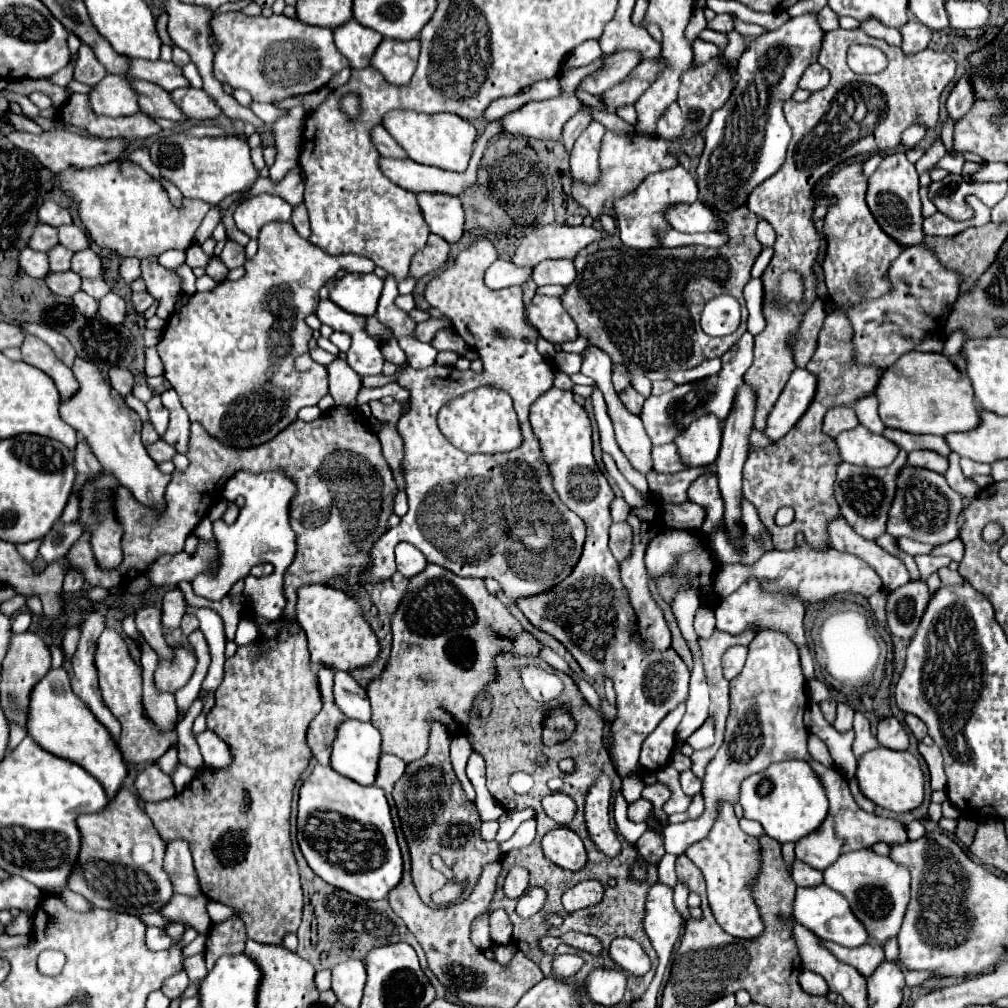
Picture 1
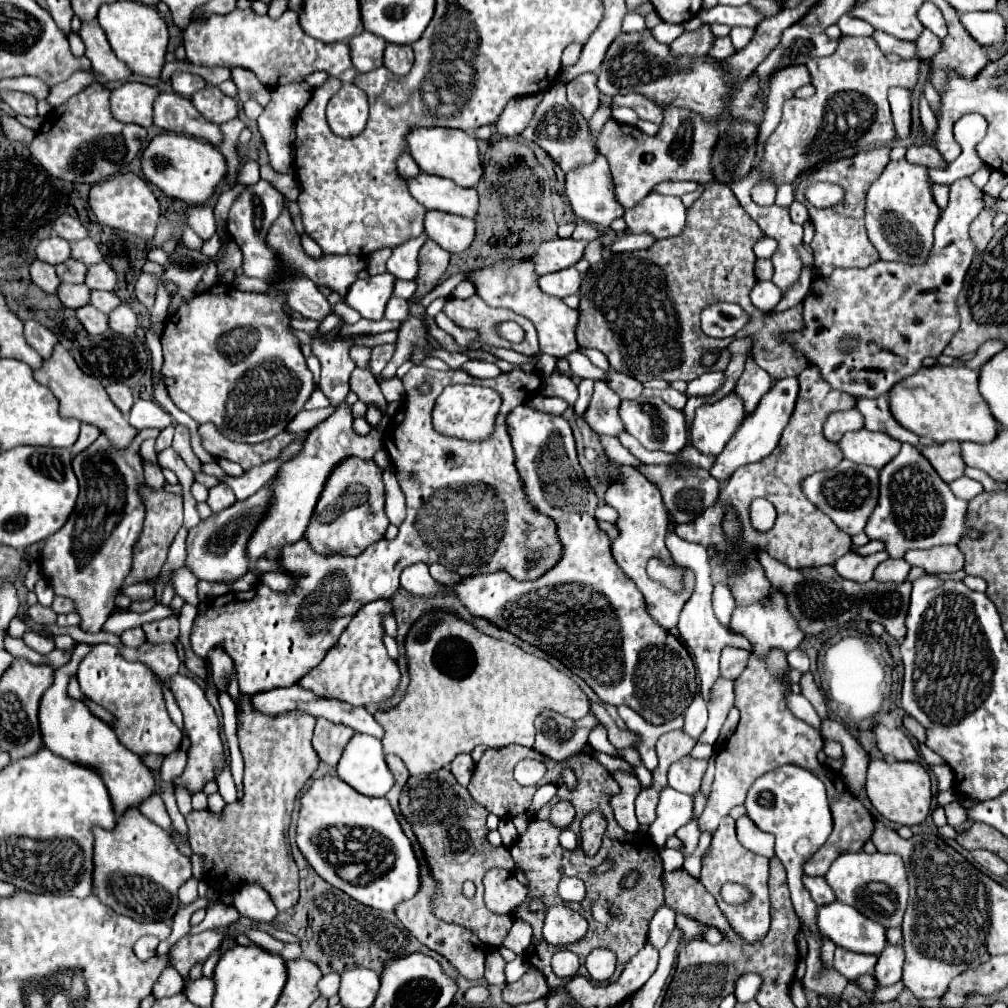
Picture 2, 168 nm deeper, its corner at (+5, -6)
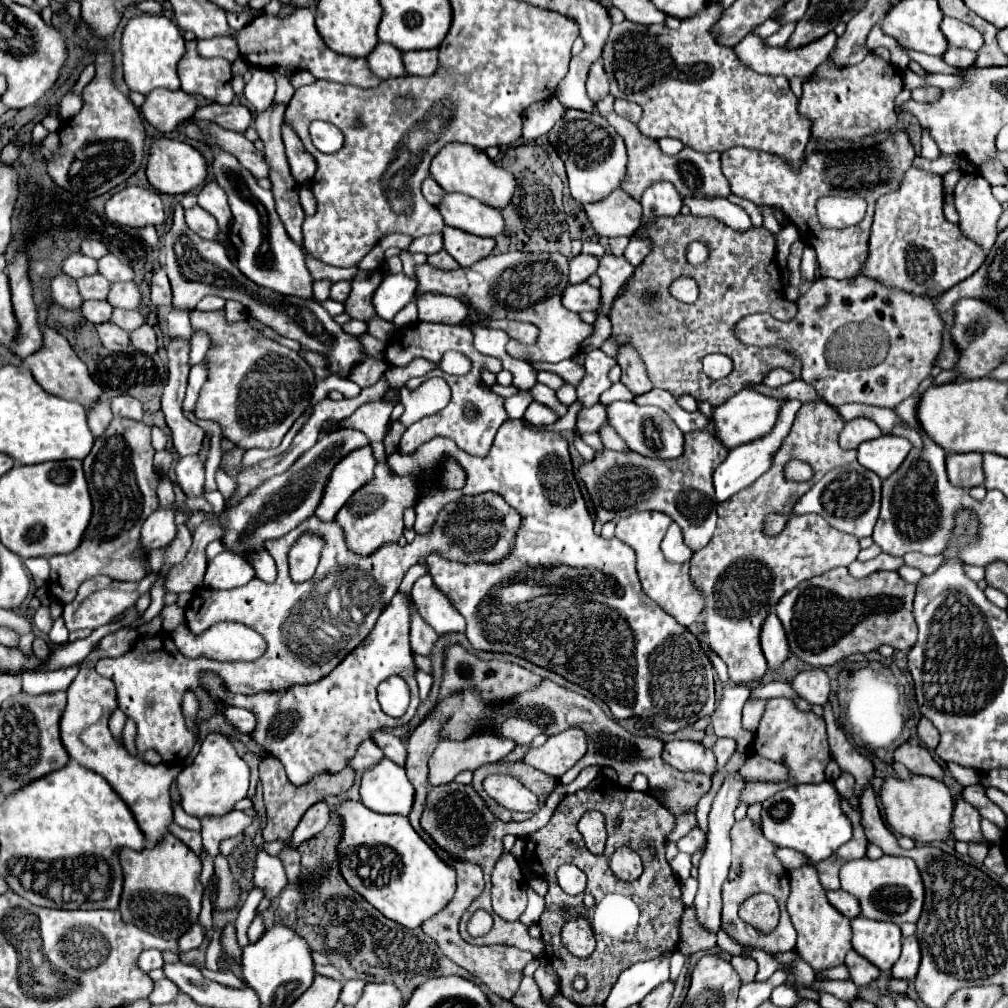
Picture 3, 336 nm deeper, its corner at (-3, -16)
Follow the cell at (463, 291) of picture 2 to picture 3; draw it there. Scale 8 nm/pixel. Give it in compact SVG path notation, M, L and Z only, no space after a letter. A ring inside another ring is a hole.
M424 294L416 298L418 314L422 320L432 322L448 322L448 324L460 324L468 316L468 308L464 302L452 298L452 296L436 296L436 294Z

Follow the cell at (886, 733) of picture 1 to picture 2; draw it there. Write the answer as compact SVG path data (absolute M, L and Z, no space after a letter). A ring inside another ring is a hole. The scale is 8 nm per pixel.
M878 726L874 730L874 734L878 740L878 748L884 756L894 758L894 760L918 760L920 758L920 754L912 746L912 742L904 730L898 730L898 728L888 730L884 726Z

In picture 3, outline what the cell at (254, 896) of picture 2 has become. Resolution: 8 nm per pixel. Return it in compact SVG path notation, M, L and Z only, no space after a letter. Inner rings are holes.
M262 834L254 838L256 844L256 872L254 872L254 886L262 888L268 898L276 898L282 888L288 884L284 864L280 858L268 856L264 850L260 852L260 844L264 842Z

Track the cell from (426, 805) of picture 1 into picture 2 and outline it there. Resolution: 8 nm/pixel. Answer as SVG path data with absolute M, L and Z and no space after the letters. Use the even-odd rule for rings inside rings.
M448 768L434 774L410 776L406 786L402 788L398 802L402 816L412 826L412 832L416 834L418 844L424 850L430 874L436 882L432 908L434 916L472 930L486 946L500 946L514 920L508 914L496 914L484 906L482 876L494 866L512 870L514 862L508 848L494 848L486 842L488 810L476 804L468 790L460 784L456 790L456 780ZM466 880L472 880L476 886L476 893L472 898L462 896L462 884Z

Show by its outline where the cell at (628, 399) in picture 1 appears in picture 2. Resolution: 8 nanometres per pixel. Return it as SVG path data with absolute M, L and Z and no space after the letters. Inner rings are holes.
M612 370L610 376L606 378L606 382L620 396L620 400L638 400L642 394L642 384L620 372Z

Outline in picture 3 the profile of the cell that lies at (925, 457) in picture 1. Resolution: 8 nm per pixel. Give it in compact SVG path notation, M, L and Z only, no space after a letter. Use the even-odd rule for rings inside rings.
M980 452L950 454L946 458L946 468L948 468L948 478L954 486L970 490L974 486L984 484L982 454Z

